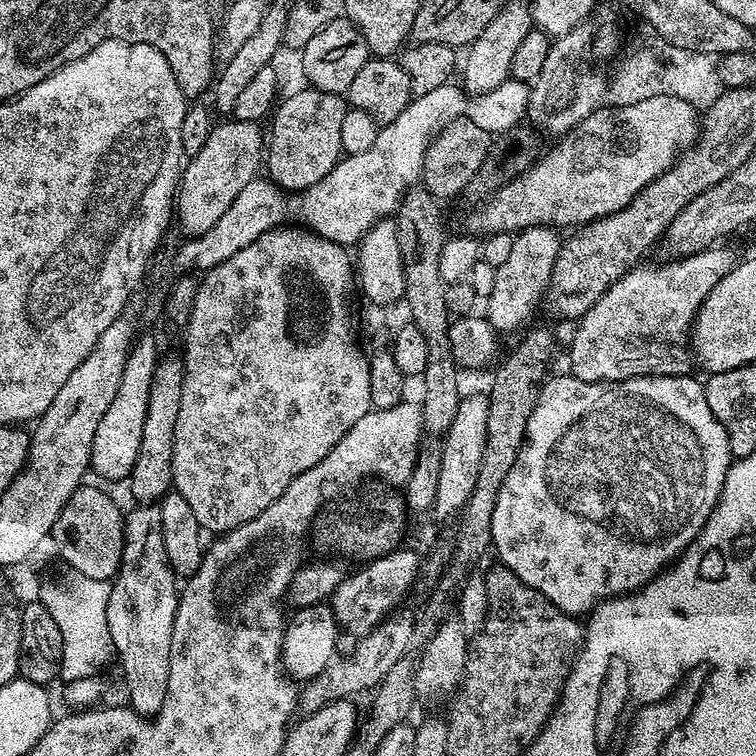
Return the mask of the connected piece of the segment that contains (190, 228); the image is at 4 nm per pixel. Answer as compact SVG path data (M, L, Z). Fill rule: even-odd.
M230 118L209 129L202 149L193 153L181 171L176 199L176 223L189 238L208 232L243 188L259 173L266 154L266 138L257 121Z

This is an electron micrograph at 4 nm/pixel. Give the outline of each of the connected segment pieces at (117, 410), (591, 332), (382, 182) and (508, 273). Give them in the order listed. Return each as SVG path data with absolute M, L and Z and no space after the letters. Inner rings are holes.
M144 336L141 340L139 337L128 352L126 367L122 369L122 378L118 381L118 391L114 393L106 414L102 414L98 430L94 430L90 468L104 480L124 482L132 472L134 458L138 458L138 445L142 442L142 426L146 423L146 402L157 359L156 340L152 336Z
M720 247L672 258L669 264L641 263L610 285L575 325L571 375L582 382L689 375L694 368L690 337L696 315L710 290L738 263L730 249Z
M508 79L496 86L494 90L488 90L485 94L474 95L464 91L463 87L456 82L449 82L438 86L429 93L413 97L402 113L388 124L379 127L379 134L365 153L356 155L345 155L334 170L326 174L314 186L303 189L293 202L292 214L294 217L304 220L303 225L316 235L336 244L345 246L359 243L361 237L365 235L377 223L393 215L401 198L408 192L409 188L415 187L423 177L425 154L433 138L441 132L450 122L458 119L466 119L480 126L482 131L489 136L502 135L517 127L527 115L529 94L531 87L527 81Z
M541 226L517 232L513 240L516 241L509 246L504 261L495 265L494 288L486 299L488 305L486 319L490 322L490 326L497 330L520 327L523 329L529 323L527 320L531 318L532 311L538 306L541 307L550 282L551 271L554 270L555 260L559 256L562 236L555 228Z

